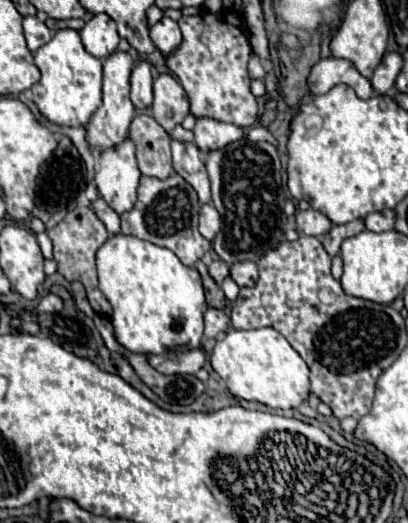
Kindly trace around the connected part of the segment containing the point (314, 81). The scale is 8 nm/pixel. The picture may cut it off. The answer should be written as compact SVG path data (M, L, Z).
M326 58L312 66L312 72L308 76L308 88L312 94L326 94L336 84L348 84L362 100L374 96L370 80L364 78L348 60Z

